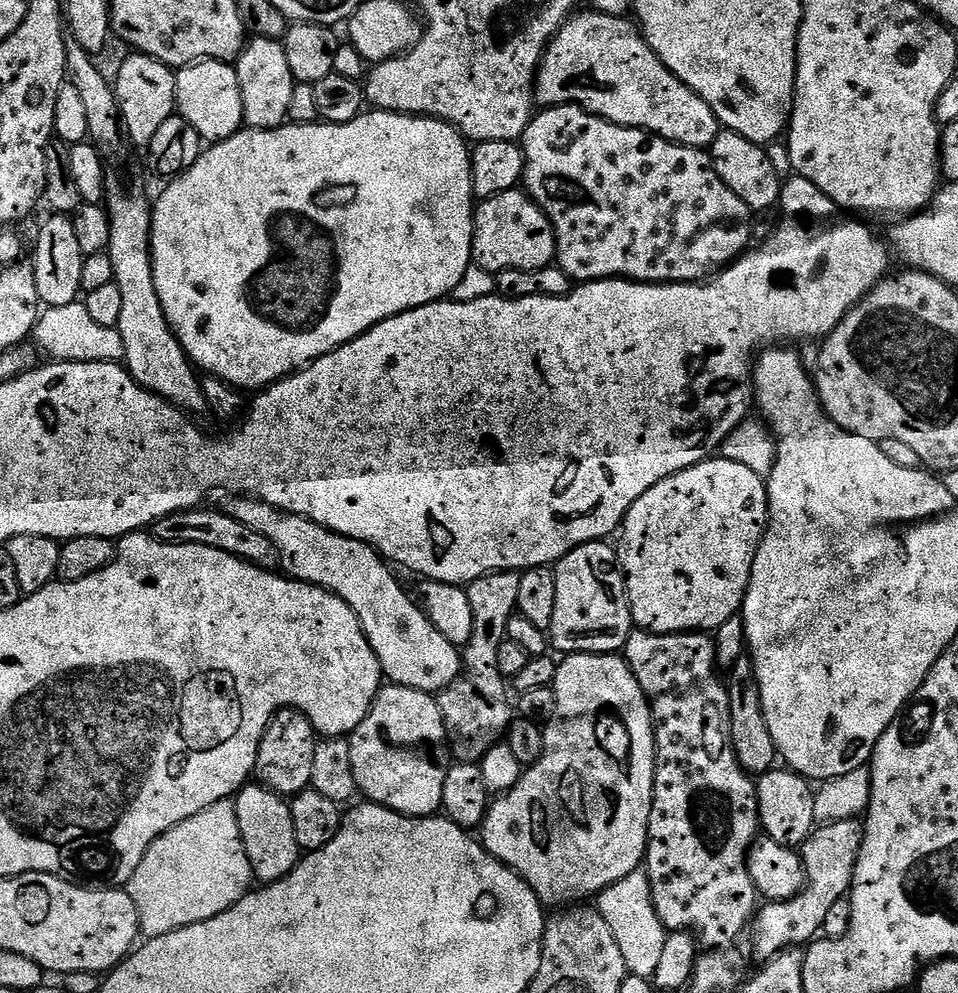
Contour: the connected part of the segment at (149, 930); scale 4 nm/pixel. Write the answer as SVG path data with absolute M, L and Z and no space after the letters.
M226 799L214 802L206 810L194 814L169 832L163 832L146 850L138 870L134 870L132 879L128 881L126 890L130 898L134 898L141 933L151 938L170 934L191 924L206 922L222 914L222 910L237 904L253 884L252 867L246 858L236 821L236 806L231 799Z

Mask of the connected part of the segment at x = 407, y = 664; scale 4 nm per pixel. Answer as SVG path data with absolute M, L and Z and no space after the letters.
M243 499L234 501L226 509L227 515L274 546L283 575L318 586L342 598L342 602L354 610L388 684L438 694L460 677L461 649L452 644L450 638L442 638L442 634L438 634L427 612L404 593L403 586L391 572L393 569L379 552L368 544L339 536L304 516L283 512L265 500Z

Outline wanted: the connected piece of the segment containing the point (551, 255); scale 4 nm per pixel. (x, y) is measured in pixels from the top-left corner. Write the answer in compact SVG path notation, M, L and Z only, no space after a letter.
M519 187L481 199L472 221L472 263L490 273L547 268L556 258L556 230L527 191Z

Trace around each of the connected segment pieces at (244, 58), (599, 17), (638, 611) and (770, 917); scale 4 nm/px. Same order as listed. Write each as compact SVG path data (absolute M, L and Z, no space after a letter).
M261 36L249 39L234 67L242 90L244 124L252 128L281 127L288 120L290 102L294 98L297 85L290 74L290 62L286 62L283 43L279 40L267 40Z
M595 10L577 11L544 49L544 57L540 59L540 68L536 71L535 103L540 106L578 104L592 115L602 116L612 124L643 128L664 140L685 144L687 148L707 149L722 130L714 110L660 61L658 54L654 54L644 40L639 27L629 20L624 16L607 16Z
M709 458L692 468L682 470L673 476L667 476L662 482L655 484L630 510L624 515L624 523L619 529L620 544L618 543L618 563L624 574L624 585L628 591L628 605L632 611L632 623L637 629L645 632L657 632L658 634L670 634L671 632L703 632L715 633L726 618L737 615L743 609L744 595L750 586L750 574L754 566L754 558L758 554L758 546L764 537L764 531L768 525L768 486L765 479L750 471L746 466L736 461L723 458Z
M856 818L821 824L813 831L802 845L806 881L803 890L793 900L765 903L750 925L750 952L755 959L757 956L760 962L767 962L793 946L807 945L823 929L826 913L834 907L834 902L845 899L852 891L854 866L858 862L863 837L864 825Z

